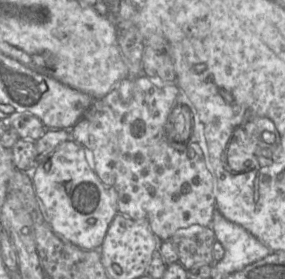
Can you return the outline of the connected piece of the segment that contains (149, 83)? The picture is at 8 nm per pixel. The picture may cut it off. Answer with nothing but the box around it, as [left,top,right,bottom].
[70,75,215,240]

